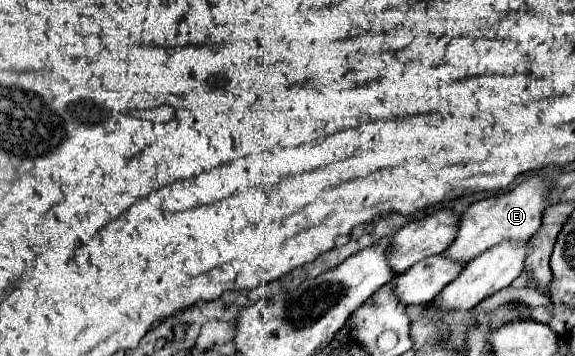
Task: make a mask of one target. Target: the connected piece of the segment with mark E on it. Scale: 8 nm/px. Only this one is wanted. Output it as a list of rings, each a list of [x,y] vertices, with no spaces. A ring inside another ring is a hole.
[[[530,176],[508,194],[490,196],[470,204],[470,208],[460,216],[456,238],[444,250],[444,256],[454,262],[466,264],[474,260],[474,256],[486,252],[492,246],[498,246],[504,240],[510,240],[510,242],[530,240],[530,236],[534,236],[542,224],[542,212],[548,206],[546,202],[548,188],[550,188],[550,182],[542,180],[540,176]]]

